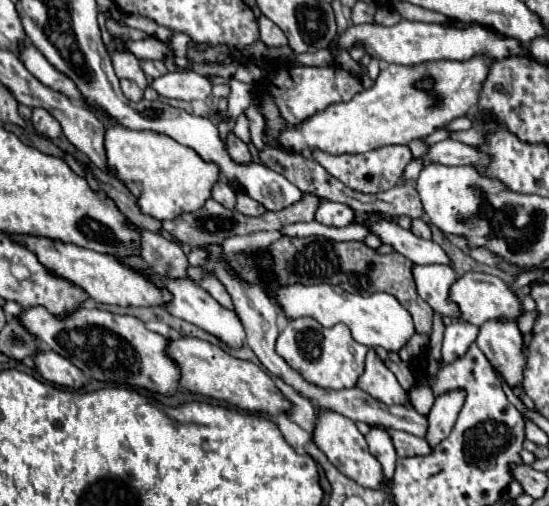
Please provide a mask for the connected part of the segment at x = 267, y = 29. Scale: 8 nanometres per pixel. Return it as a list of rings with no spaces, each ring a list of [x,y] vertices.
[[[260,16],[258,26],[260,26],[260,38],[268,46],[286,46],[288,44],[288,38],[284,36],[284,32],[272,20],[268,20],[266,16]]]

